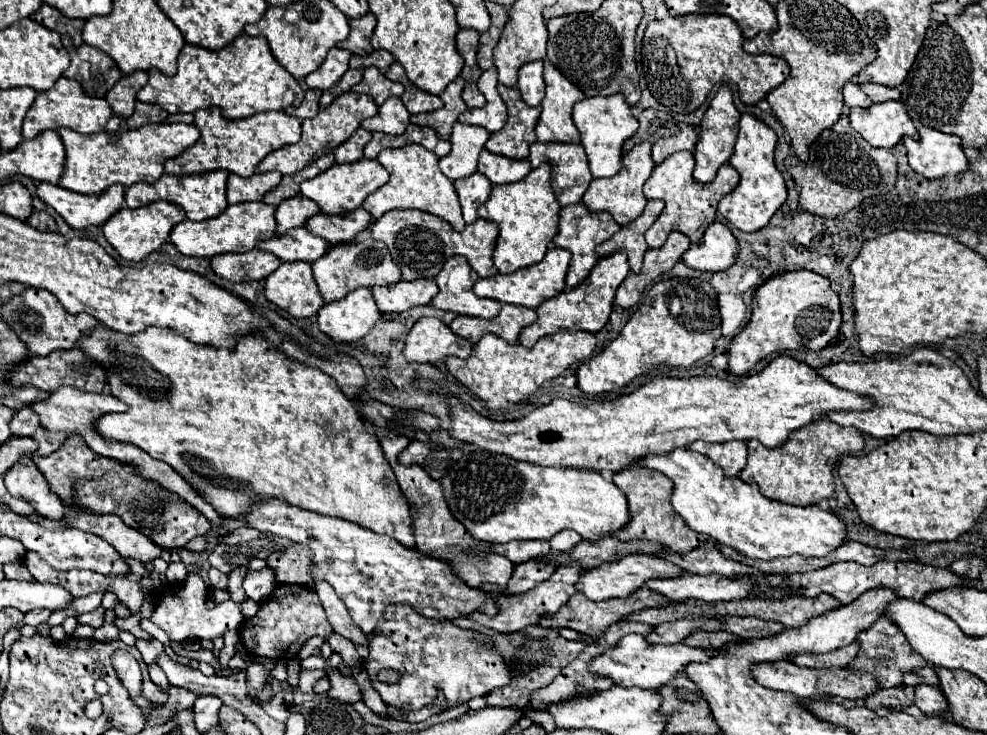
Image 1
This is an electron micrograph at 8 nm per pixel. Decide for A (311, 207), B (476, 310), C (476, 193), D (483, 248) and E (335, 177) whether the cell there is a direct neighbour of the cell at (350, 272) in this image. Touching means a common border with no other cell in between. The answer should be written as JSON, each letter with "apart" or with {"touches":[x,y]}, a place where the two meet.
{"A":"apart","B":"apart","C":"apart","D":{"touches":[388,252]},"E":"apart"}

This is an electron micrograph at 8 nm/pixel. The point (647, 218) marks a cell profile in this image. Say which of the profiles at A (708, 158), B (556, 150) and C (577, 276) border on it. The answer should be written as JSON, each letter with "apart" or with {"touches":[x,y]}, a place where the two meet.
{"A":"apart","B":"apart","C":{"touches":[605,240]}}

